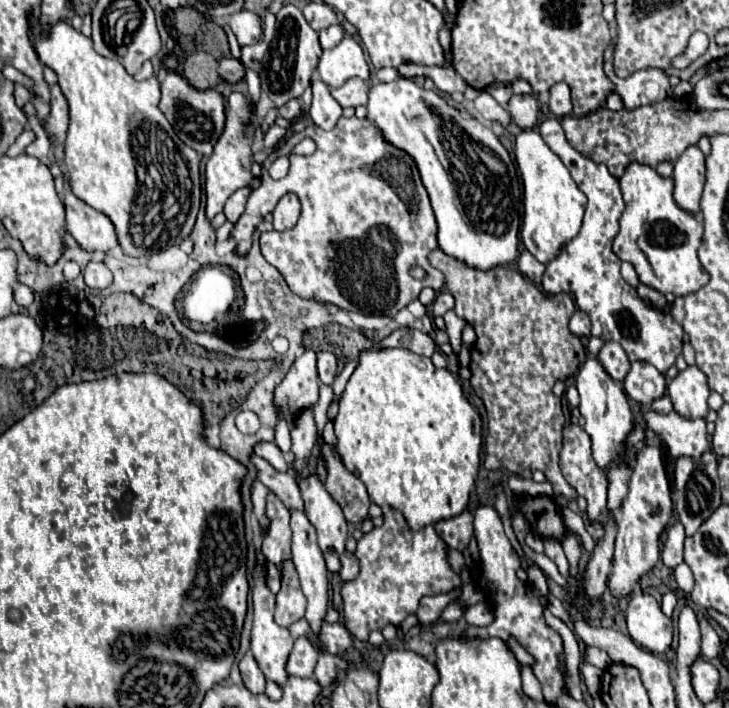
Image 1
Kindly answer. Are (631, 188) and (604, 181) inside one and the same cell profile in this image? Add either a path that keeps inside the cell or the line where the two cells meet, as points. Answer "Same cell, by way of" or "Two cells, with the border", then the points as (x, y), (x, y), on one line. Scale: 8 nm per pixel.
Two cells, with the border (619, 179), (625, 208), (619, 221), (619, 232), (616, 238), (614, 238), (612, 248), (614, 254), (622, 261)

